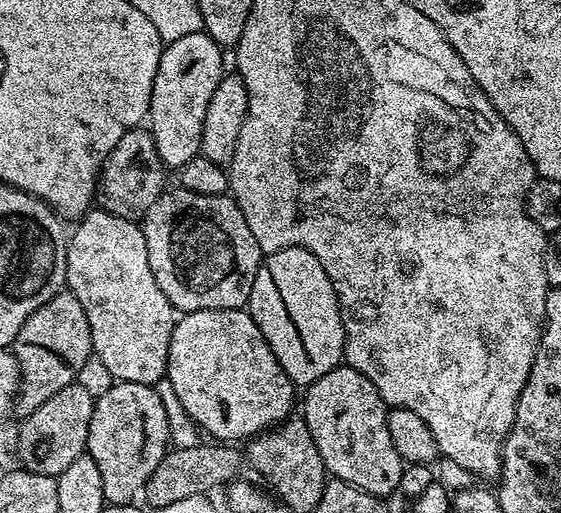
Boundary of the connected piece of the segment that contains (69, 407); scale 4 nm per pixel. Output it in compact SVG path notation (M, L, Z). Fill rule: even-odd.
M74 383L60 389L24 418L19 423L21 426L18 432L18 454L23 469L36 472L37 475L58 477L72 461L85 453L94 400L84 388Z

